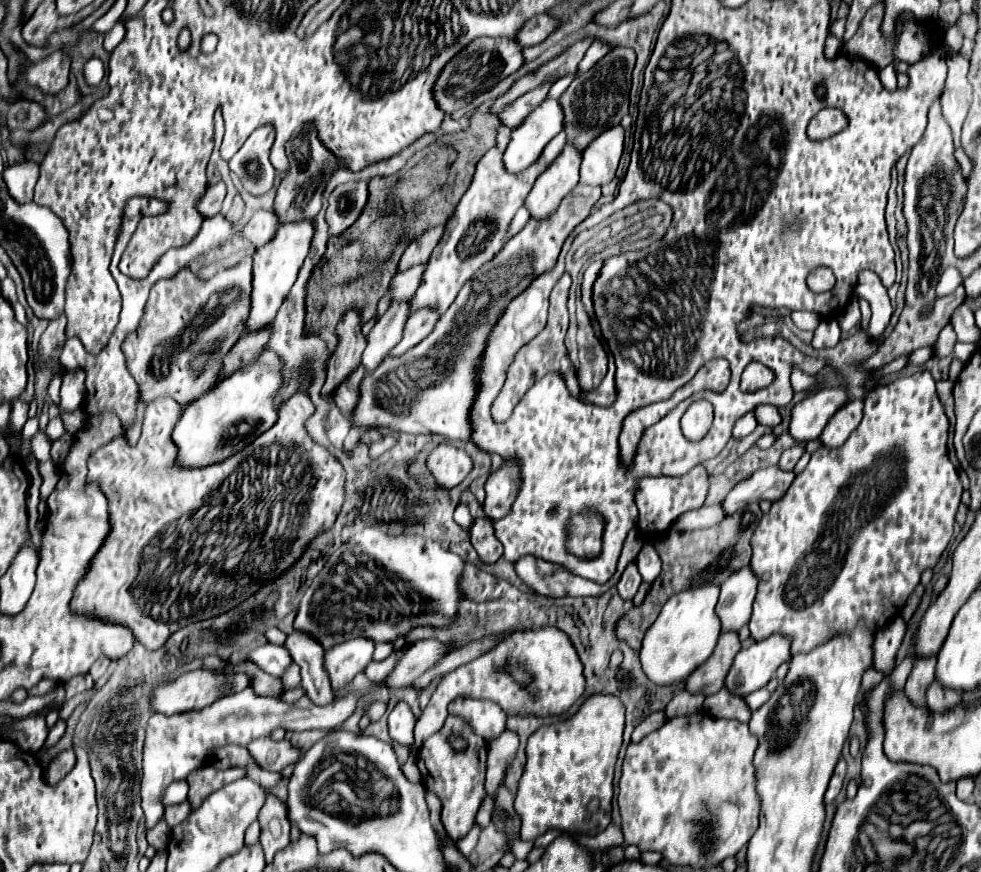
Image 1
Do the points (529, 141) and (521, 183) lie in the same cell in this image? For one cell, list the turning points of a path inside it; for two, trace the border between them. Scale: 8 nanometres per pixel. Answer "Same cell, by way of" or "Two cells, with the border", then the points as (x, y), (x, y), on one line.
Two cells, with the border (503, 151), (503, 163), (507, 173), (522, 173), (540, 158), (544, 148), (563, 131)

